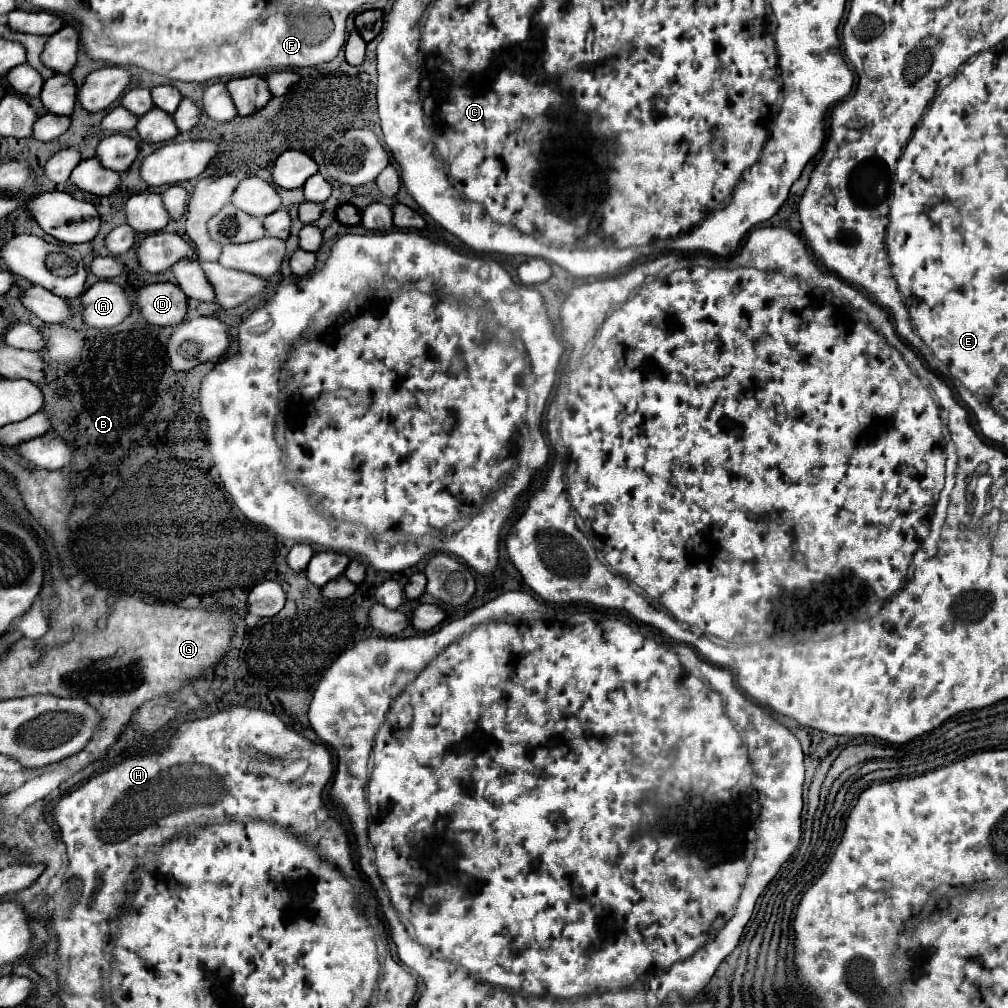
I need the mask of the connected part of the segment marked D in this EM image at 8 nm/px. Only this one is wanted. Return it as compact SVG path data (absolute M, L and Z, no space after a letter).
M151 283L137 291L141 317L151 325L177 325L187 313L187 297L173 283Z

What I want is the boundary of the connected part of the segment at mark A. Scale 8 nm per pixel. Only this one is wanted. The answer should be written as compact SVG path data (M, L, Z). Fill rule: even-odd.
M97 281L79 297L83 311L81 321L91 329L119 325L131 311L125 291L111 281Z

